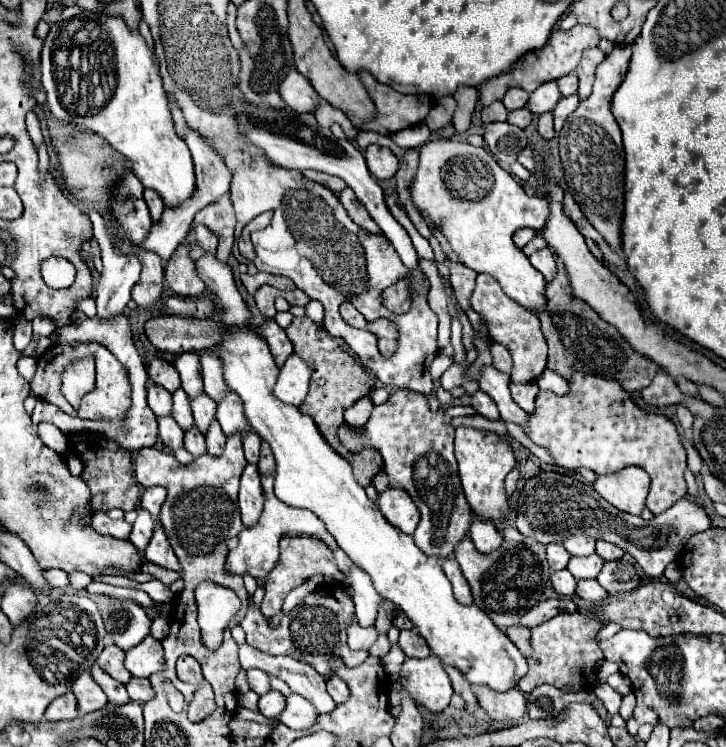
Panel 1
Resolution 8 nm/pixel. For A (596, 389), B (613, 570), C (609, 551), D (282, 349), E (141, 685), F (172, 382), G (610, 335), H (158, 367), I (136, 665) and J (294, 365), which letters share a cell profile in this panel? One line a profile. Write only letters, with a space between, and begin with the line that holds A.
A
B
C
D
E
F H
G
I
J

